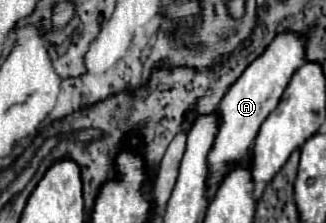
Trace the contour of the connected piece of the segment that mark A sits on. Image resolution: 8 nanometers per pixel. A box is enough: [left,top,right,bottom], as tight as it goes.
[209,31,305,185]

